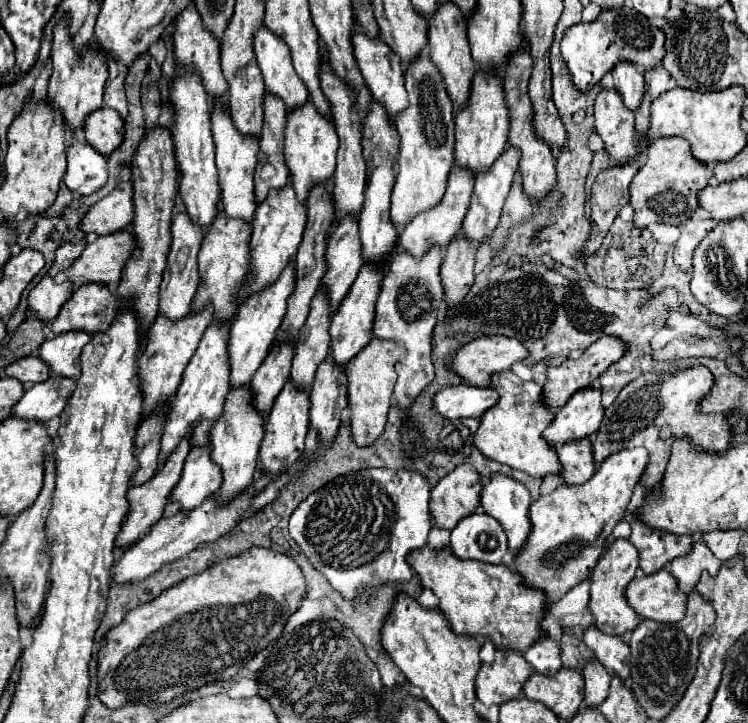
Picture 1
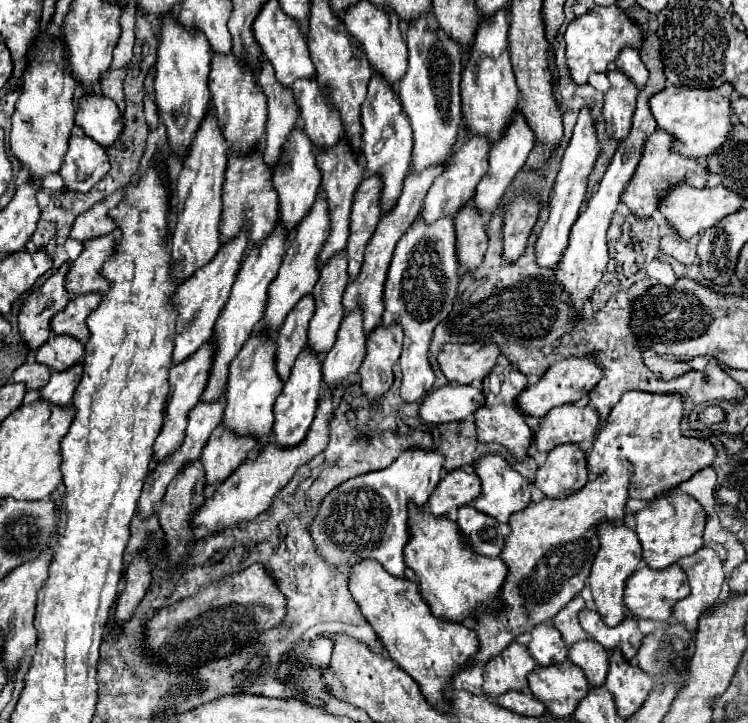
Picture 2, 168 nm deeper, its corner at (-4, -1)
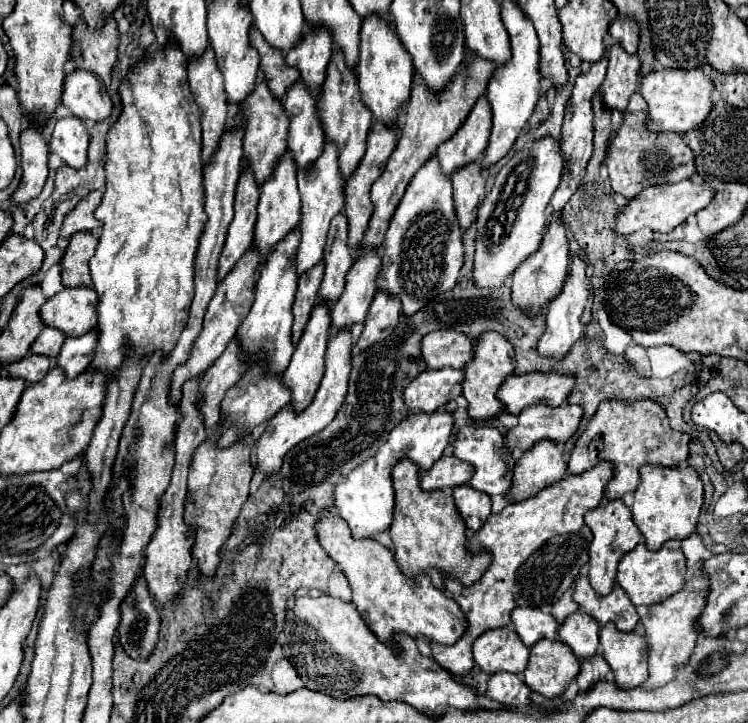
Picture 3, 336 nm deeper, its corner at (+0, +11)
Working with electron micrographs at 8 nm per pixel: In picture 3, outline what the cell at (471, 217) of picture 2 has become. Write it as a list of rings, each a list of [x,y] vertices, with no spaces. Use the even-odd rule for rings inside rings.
[[[468,164],[464,172],[452,176],[454,186],[454,210],[462,230],[468,230],[476,222],[478,206],[486,196],[486,178],[482,176],[480,164]]]

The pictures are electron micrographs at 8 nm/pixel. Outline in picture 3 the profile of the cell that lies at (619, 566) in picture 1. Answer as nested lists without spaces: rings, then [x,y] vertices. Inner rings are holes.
[[[612,500],[612,502],[600,504],[592,510],[588,510],[584,520],[586,520],[588,528],[594,534],[594,540],[590,544],[590,574],[588,574],[588,578],[590,578],[590,584],[592,584],[594,592],[598,596],[606,596],[614,590],[618,562],[622,560],[624,554],[628,554],[632,548],[636,548],[640,544],[642,534],[636,528],[636,524],[632,522],[630,508],[626,508],[626,504],[620,502],[620,500]]]

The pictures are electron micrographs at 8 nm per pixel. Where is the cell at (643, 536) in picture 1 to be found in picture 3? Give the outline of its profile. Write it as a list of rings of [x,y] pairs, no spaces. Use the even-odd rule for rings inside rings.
[[[646,464],[640,468],[640,486],[634,492],[632,518],[650,550],[660,550],[668,540],[684,540],[696,532],[704,490],[694,468],[664,468]]]

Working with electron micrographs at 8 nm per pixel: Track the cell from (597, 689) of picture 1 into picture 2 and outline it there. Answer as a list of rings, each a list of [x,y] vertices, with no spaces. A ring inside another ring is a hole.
[[[580,640],[568,648],[568,658],[580,666],[592,686],[602,686],[608,672],[608,650],[596,640]]]

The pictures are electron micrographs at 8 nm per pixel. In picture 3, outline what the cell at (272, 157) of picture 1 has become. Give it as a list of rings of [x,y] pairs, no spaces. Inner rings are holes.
[[[250,28],[250,44],[260,54],[260,70],[268,82],[268,88],[274,98],[282,98],[286,90],[300,80],[300,72],[296,68],[284,64],[284,54],[276,52],[262,36],[256,32],[256,28]]]

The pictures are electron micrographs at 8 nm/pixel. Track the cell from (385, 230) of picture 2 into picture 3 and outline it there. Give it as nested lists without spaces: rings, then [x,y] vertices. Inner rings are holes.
[[[476,60],[476,64],[472,64],[472,72],[464,72],[464,68],[456,74],[456,80],[452,80],[452,84],[448,86],[448,92],[444,92],[444,96],[440,96],[440,100],[428,100],[428,92],[424,92],[424,84],[420,84],[420,80],[414,80],[412,84],[412,96],[408,102],[408,108],[402,116],[402,126],[400,126],[400,140],[396,150],[392,152],[384,174],[378,178],[378,182],[372,186],[370,198],[374,204],[374,214],[370,218],[368,230],[364,234],[364,240],[360,242],[360,248],[380,248],[384,242],[384,234],[388,230],[388,224],[406,192],[406,186],[410,184],[410,180],[414,178],[414,174],[434,156],[436,148],[450,140],[458,128],[464,124],[464,120],[468,118],[468,114],[472,112],[474,104],[478,102],[480,96],[486,94],[488,88],[488,80],[492,76],[496,68],[492,68],[492,64],[484,64],[484,60]]]

